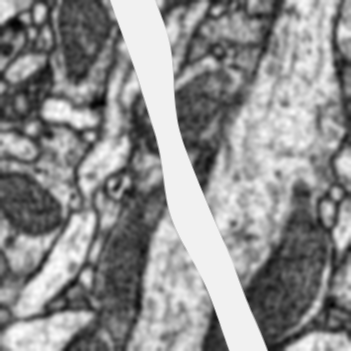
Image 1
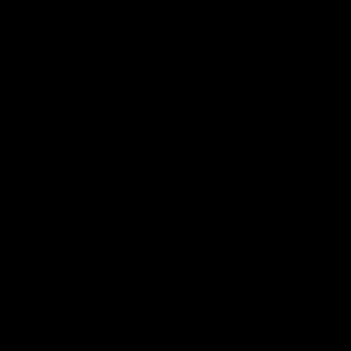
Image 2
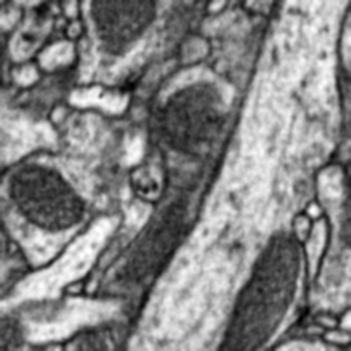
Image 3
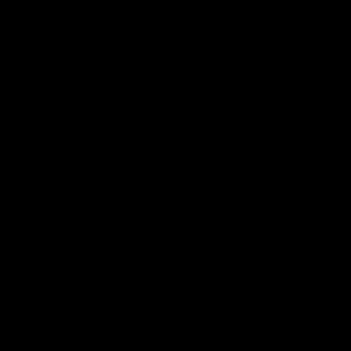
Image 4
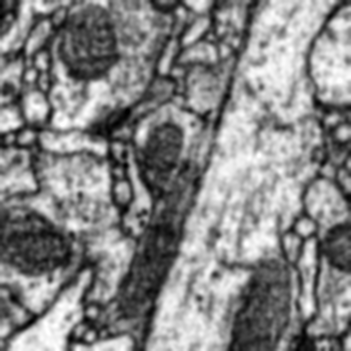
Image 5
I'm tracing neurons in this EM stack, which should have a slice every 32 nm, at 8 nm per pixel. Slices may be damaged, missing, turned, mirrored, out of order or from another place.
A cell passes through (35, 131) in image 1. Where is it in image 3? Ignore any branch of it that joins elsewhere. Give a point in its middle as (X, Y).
(58, 114)

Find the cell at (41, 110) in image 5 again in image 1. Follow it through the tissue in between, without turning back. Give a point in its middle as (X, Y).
(23, 68)

